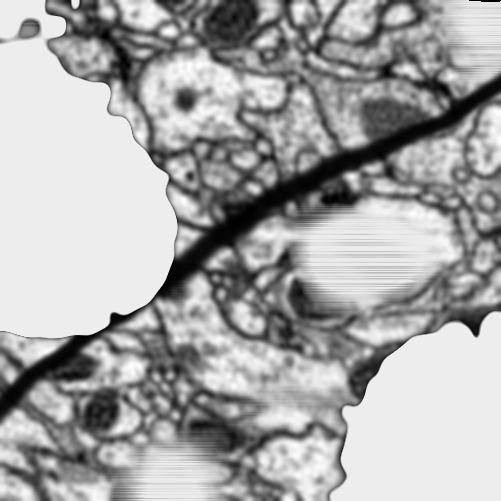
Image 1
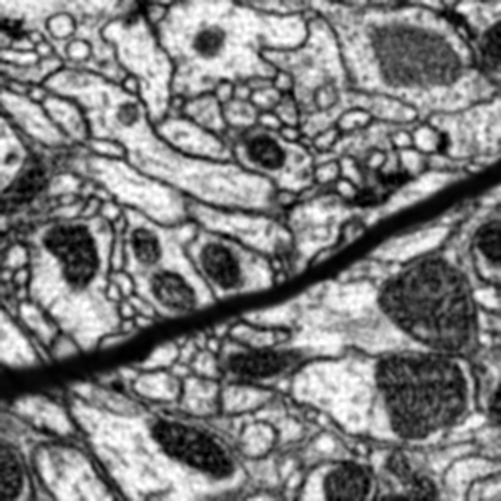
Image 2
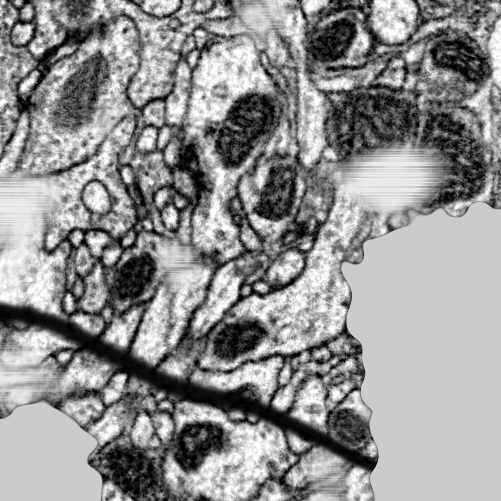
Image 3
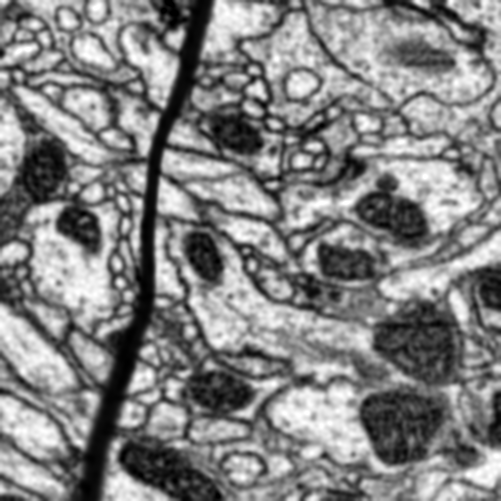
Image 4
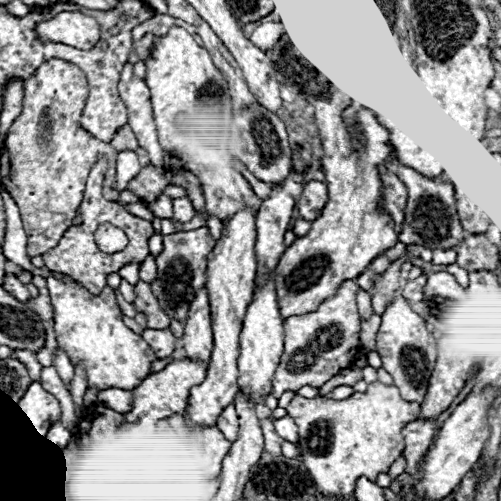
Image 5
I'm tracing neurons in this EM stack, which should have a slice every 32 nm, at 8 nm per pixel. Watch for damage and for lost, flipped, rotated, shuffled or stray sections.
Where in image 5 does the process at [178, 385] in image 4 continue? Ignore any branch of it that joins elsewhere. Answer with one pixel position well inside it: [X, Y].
[446, 256]

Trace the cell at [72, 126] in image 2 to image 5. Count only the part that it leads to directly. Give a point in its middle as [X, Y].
[207, 444]

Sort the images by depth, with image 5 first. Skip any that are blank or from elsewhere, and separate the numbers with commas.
5, 4, 3, 1, 2

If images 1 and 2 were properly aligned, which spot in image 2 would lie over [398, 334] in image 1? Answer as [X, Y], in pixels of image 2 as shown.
[424, 247]

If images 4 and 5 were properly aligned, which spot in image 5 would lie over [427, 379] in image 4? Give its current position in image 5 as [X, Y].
[398, 0]

